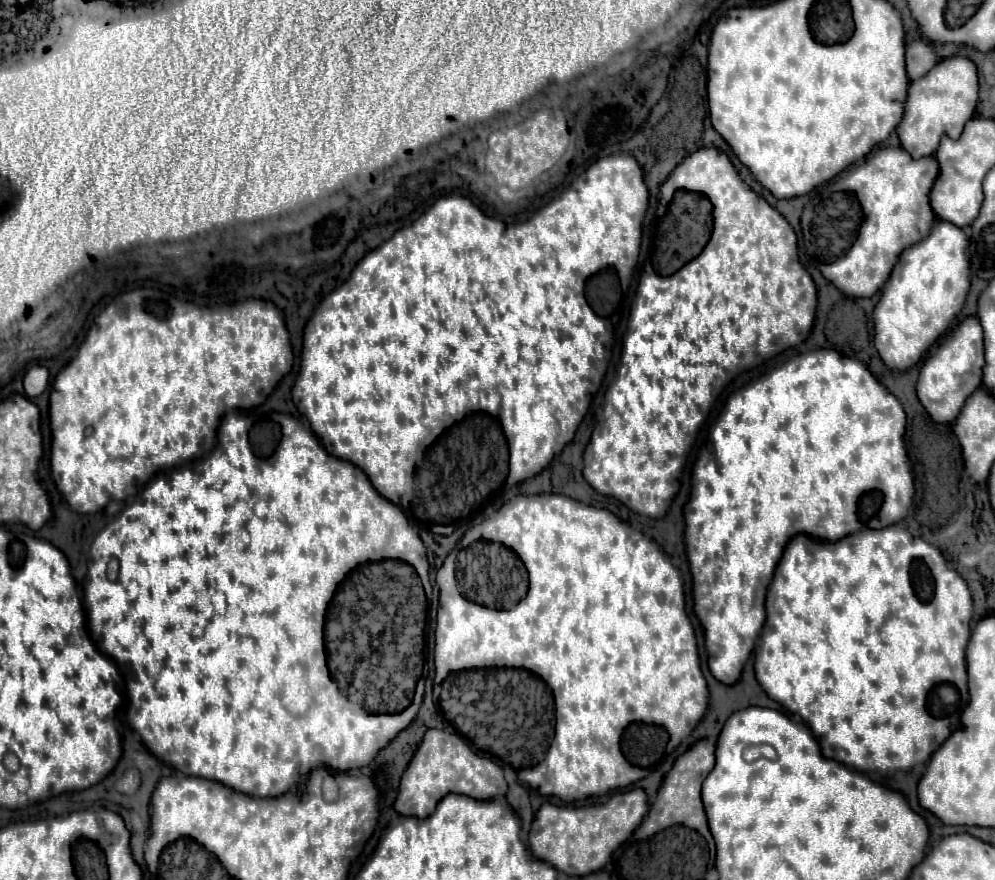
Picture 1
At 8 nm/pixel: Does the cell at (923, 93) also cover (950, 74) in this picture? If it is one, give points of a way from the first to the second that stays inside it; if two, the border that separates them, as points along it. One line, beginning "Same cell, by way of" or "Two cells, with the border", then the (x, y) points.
Same cell, by way of (937, 85)

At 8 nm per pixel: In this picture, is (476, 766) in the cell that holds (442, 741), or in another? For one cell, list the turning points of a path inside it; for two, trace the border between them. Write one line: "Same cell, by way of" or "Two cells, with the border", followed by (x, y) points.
Same cell, by way of (474, 759)

